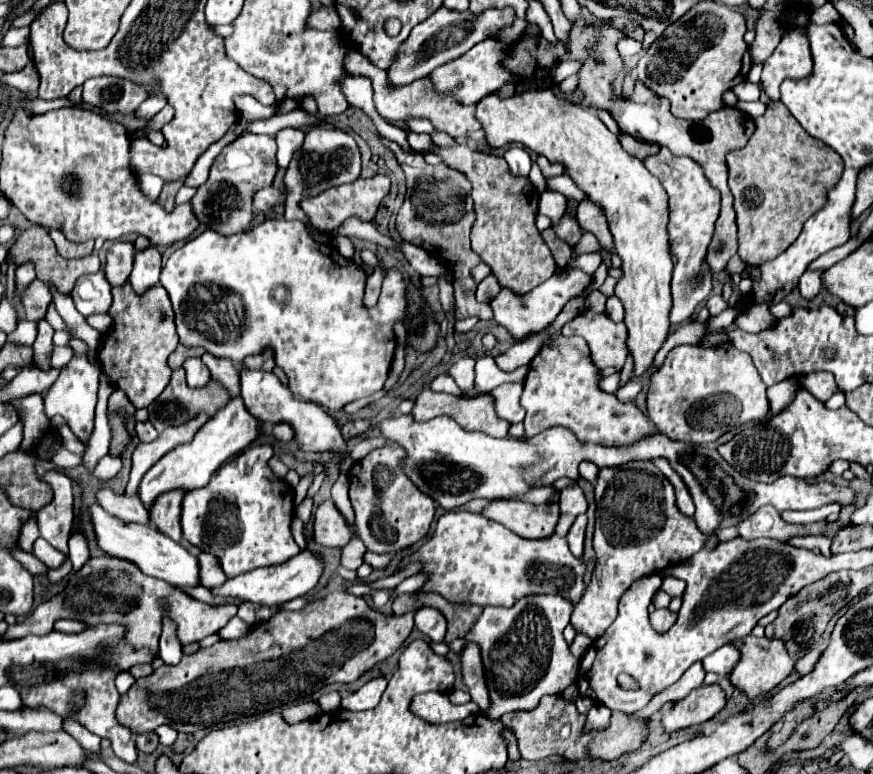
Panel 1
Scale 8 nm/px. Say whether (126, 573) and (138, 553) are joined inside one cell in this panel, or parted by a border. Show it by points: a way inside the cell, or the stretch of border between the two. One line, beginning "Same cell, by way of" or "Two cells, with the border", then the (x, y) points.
Two cells, with the border (103, 551), (105, 555), (130, 560), (131, 563), (137, 564), (144, 574), (153, 576), (155, 579), (164, 580), (164, 582), (180, 588)

